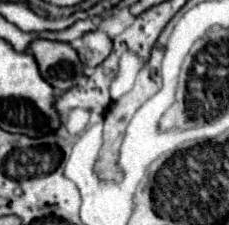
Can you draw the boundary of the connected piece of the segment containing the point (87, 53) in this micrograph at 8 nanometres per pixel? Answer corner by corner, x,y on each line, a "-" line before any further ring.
100,31
86,33
82,37
82,45
78,47
78,55
88,67
98,67
110,53
112,53
112,37

